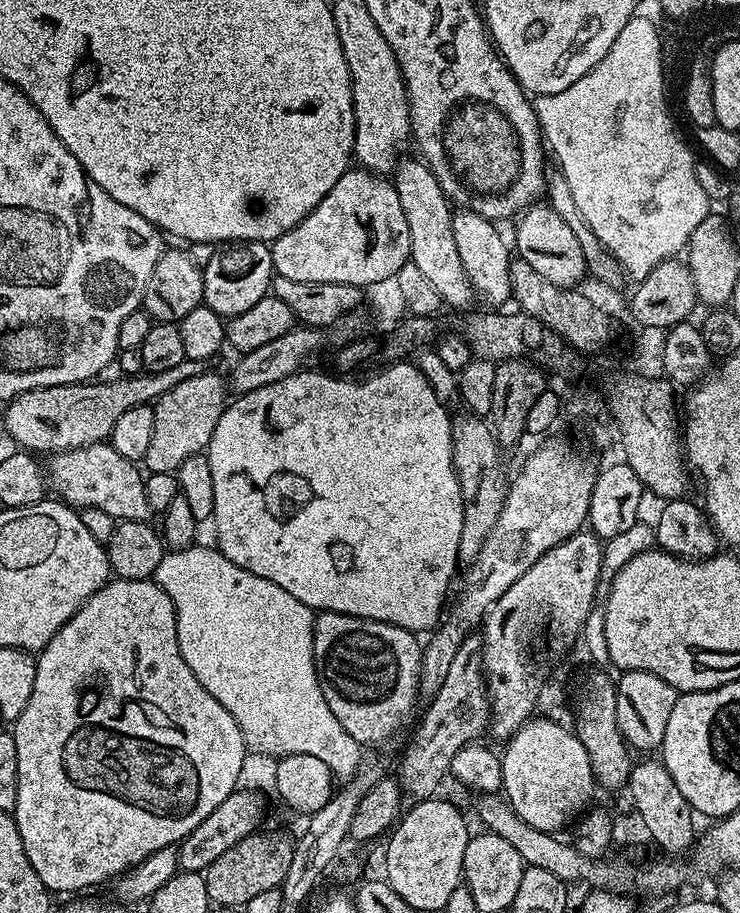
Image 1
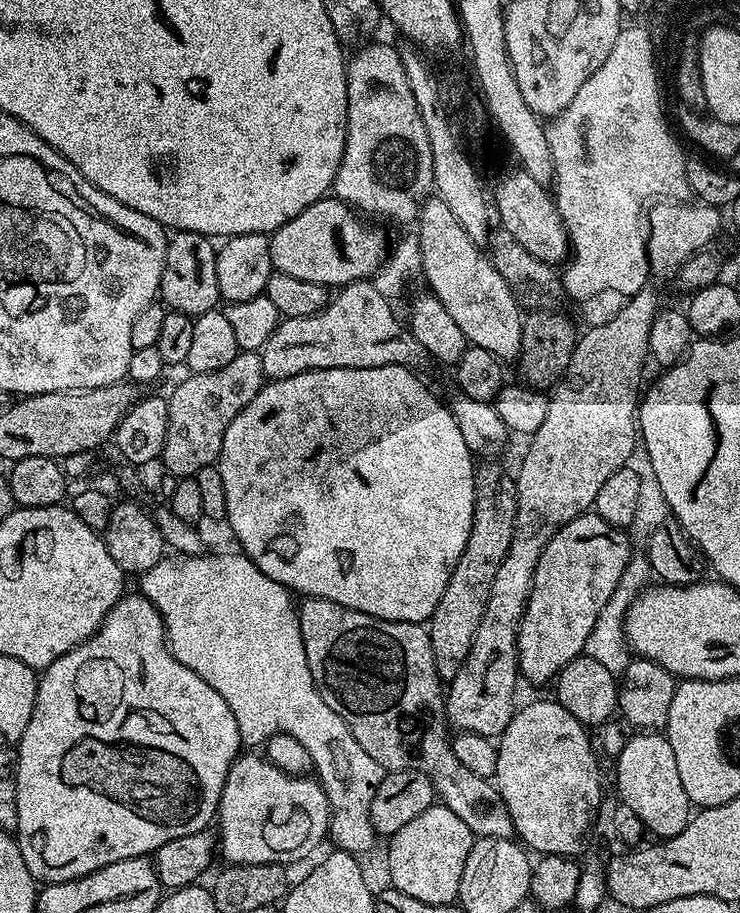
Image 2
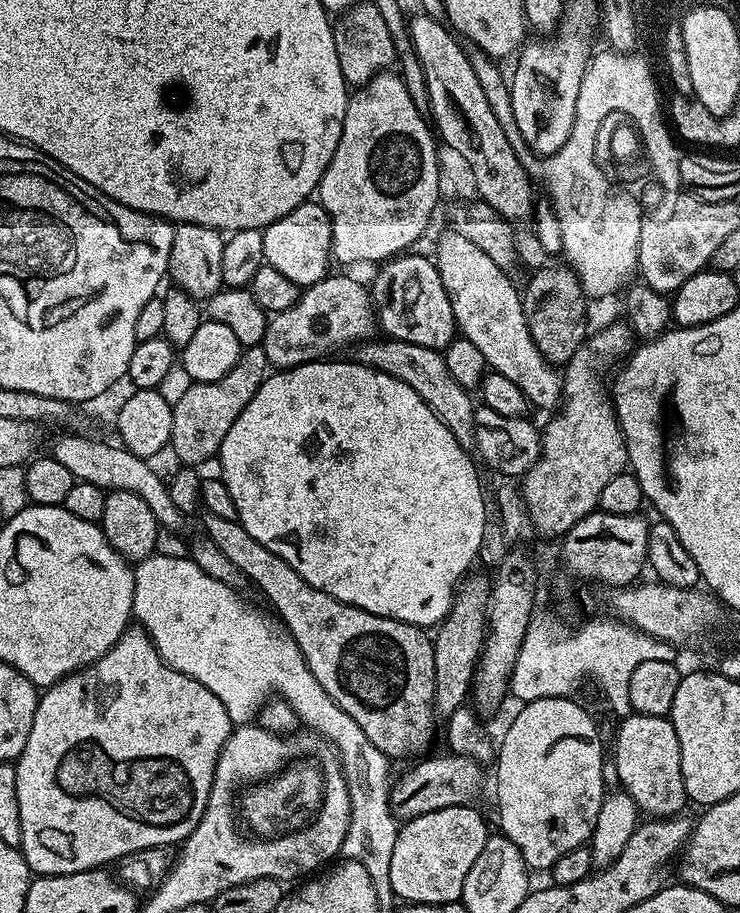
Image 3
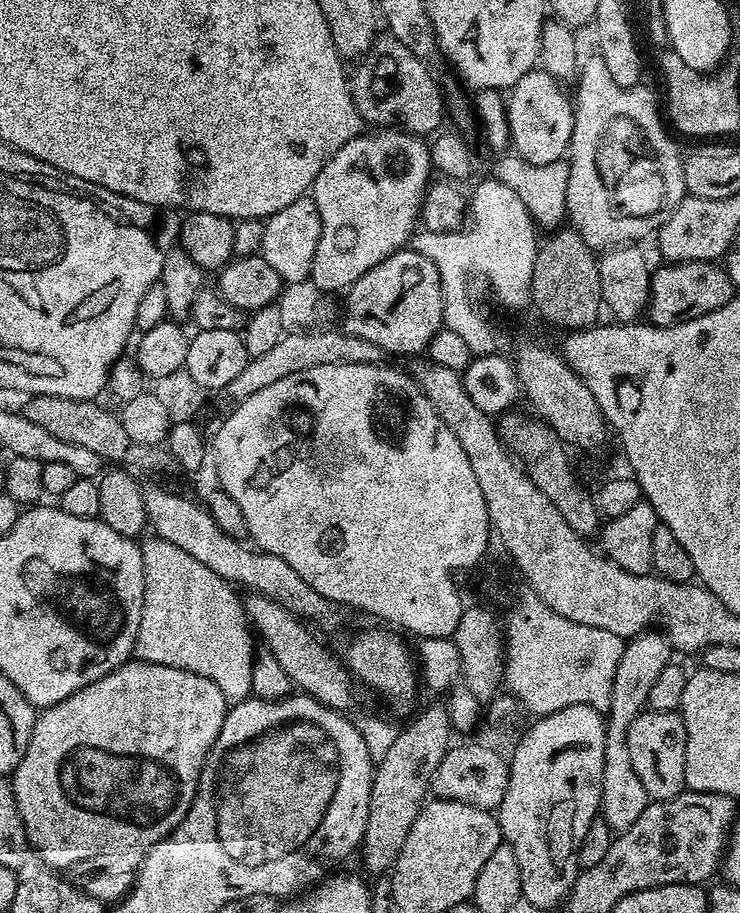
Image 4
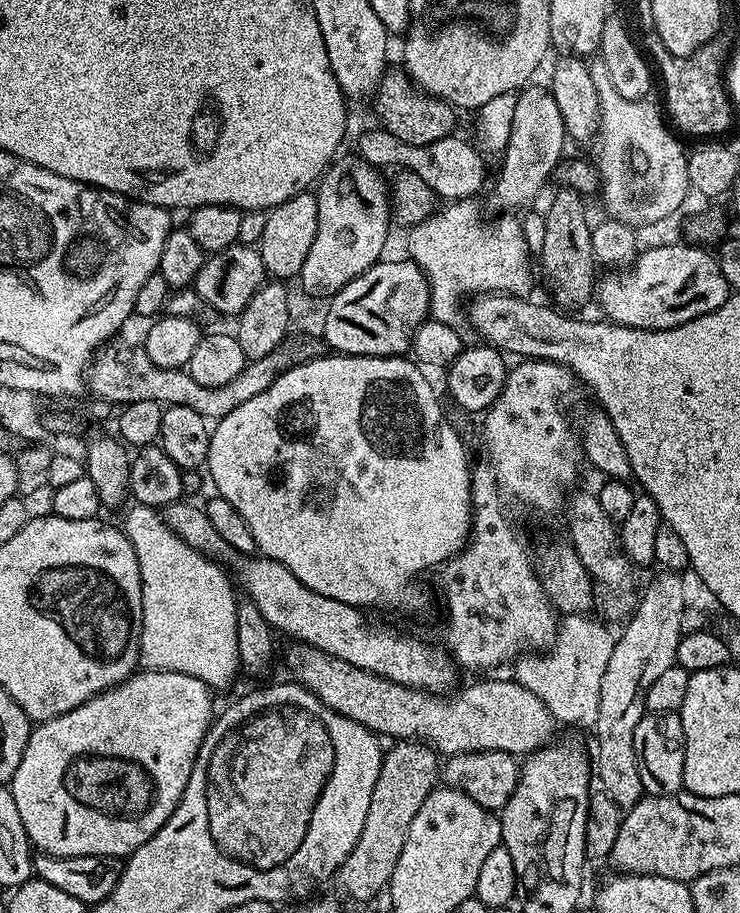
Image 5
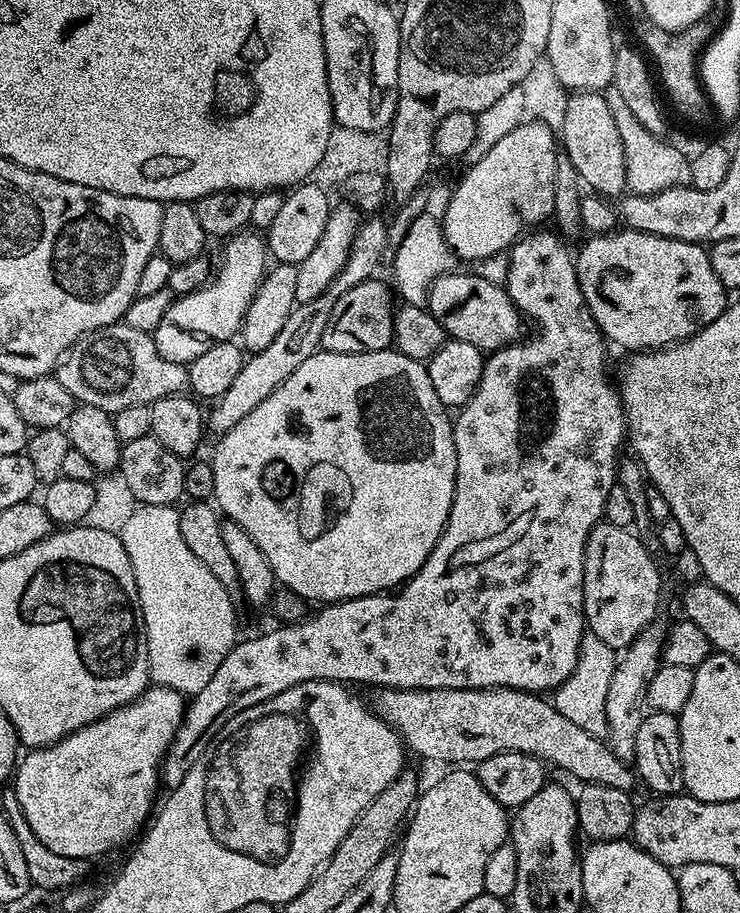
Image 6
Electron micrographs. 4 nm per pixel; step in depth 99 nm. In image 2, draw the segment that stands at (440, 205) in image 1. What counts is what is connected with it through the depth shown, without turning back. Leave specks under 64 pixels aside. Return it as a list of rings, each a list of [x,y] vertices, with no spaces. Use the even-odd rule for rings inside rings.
[[[438,198],[425,200],[420,205],[420,215],[415,221],[415,228],[416,236],[420,239],[419,267],[429,290],[433,292],[429,293],[436,303],[446,306],[446,314],[454,318],[454,323],[462,330],[462,334],[466,334],[471,347],[490,350],[490,354],[494,354],[501,362],[515,361],[520,355],[522,313],[520,314],[521,305],[516,295],[506,286],[506,278],[498,274],[491,259],[482,251],[481,245],[476,244],[470,238],[470,234],[466,234],[466,230],[462,230],[462,222],[454,218],[454,213],[450,210],[450,206],[446,206],[446,202]]]

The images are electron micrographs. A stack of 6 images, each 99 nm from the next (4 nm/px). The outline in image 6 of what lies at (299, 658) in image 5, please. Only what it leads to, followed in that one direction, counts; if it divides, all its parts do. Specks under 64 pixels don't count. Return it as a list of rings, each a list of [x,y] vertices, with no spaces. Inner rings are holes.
[[[376,688],[373,693],[371,711],[399,734],[409,753],[417,752],[424,760],[441,760],[448,764],[444,766],[464,766],[467,760],[479,762],[494,754],[521,752],[527,756],[537,756],[549,765],[557,764],[565,768],[580,782],[614,786],[626,793],[631,793],[632,787],[638,784],[635,771],[625,761],[619,760],[601,737],[591,736],[574,725],[559,713],[552,702],[535,692],[513,688]]]

